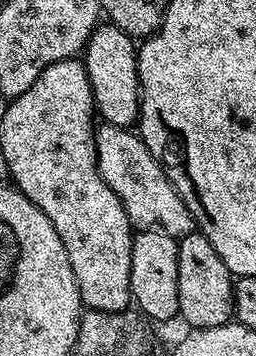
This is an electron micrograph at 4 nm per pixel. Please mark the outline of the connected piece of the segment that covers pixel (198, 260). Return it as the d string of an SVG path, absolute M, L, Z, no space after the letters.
M192 232L178 239L177 256L177 300L179 318L188 322L188 327L196 330L217 328L232 321L235 313L235 283L225 260L217 256L217 248L209 244L206 234Z

